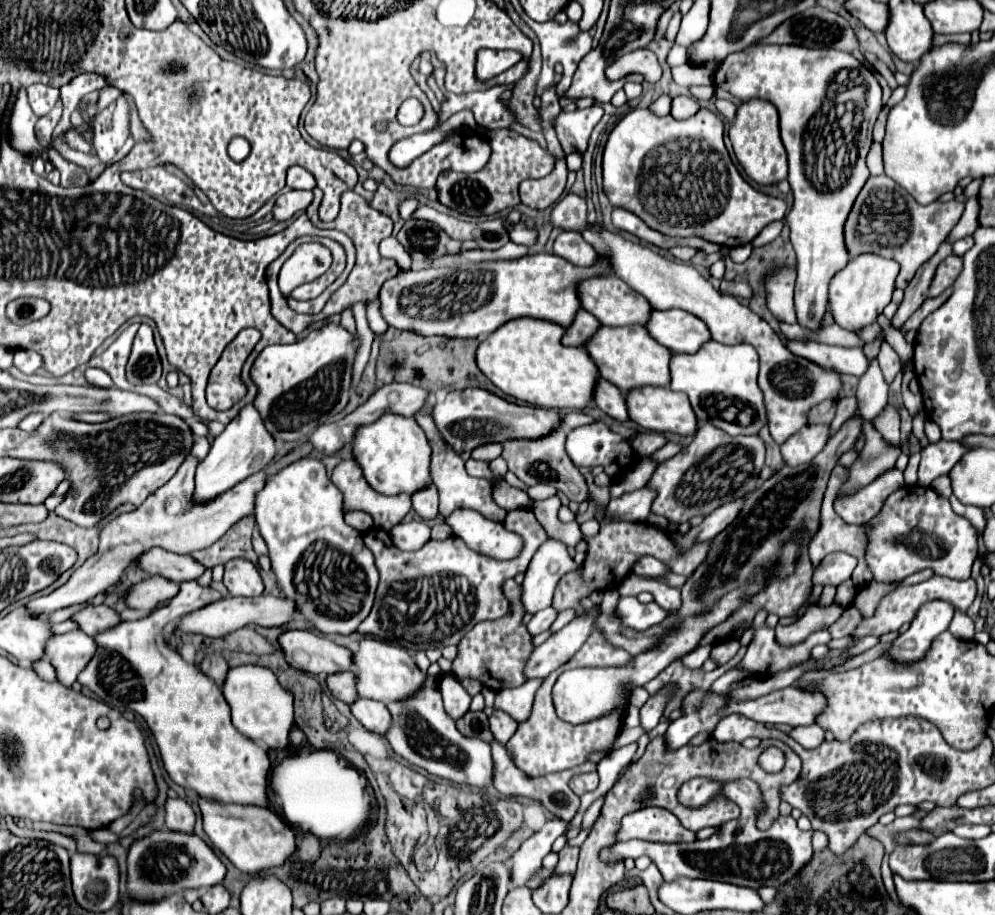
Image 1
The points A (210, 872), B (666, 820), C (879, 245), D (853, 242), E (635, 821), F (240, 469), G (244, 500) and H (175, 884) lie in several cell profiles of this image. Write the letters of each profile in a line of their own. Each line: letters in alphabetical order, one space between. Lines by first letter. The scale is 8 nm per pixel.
A H
B E
C D
F
G

